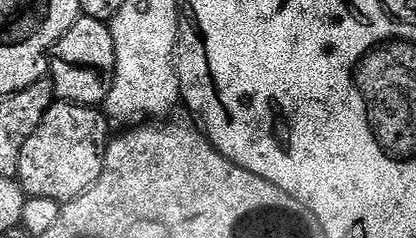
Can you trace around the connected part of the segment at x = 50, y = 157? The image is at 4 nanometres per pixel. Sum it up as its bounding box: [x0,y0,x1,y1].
[17,102,109,202]

